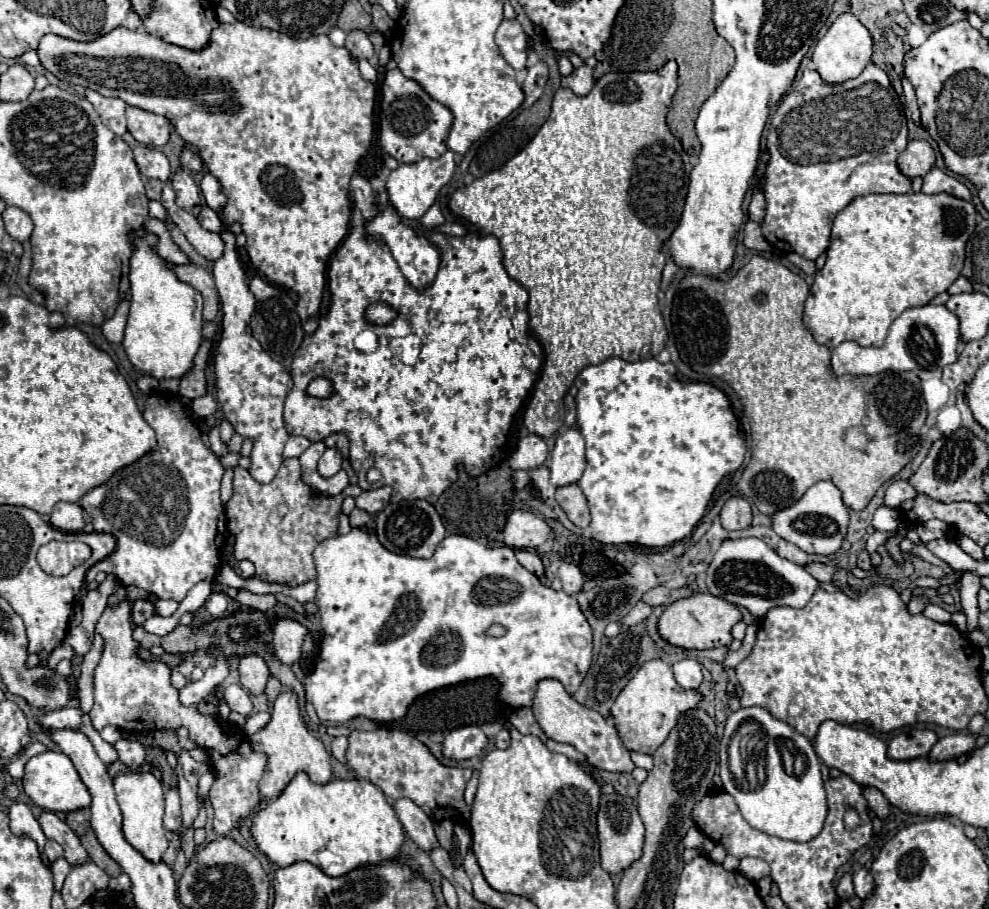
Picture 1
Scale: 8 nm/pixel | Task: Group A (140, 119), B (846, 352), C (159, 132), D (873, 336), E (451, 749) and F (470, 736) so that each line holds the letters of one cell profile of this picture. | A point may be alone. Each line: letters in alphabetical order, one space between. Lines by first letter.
A C
B
D
E F

